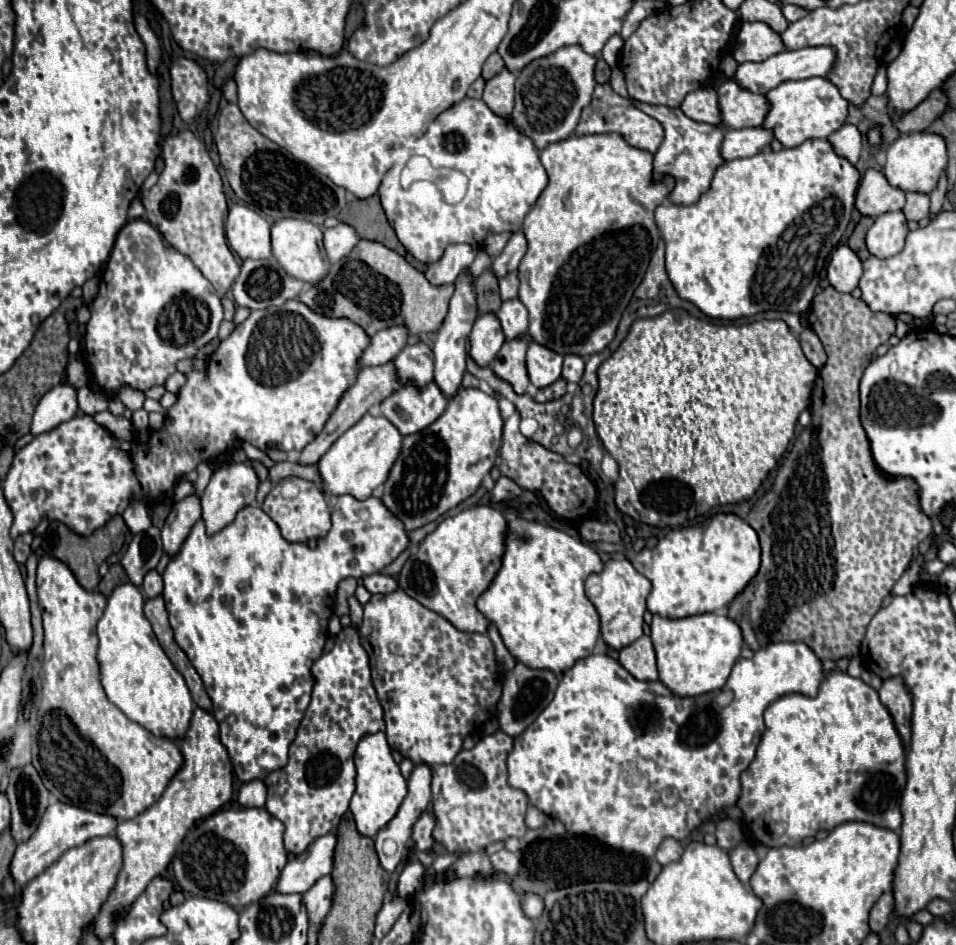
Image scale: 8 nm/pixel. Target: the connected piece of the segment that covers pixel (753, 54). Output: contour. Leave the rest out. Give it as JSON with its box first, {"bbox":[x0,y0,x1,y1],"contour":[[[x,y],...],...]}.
{"bbox":[733,23,785,63],"contour":[[[743,23],[737,33],[737,45],[733,57],[739,63],[745,61],[765,61],[775,53],[785,51],[781,35],[775,33],[767,23]]]}

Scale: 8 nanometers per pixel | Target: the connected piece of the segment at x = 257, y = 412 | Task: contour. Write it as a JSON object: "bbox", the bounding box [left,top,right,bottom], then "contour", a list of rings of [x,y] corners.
{"bbox":[3,299,369,539],"contour":[[[299,299],[285,301],[279,309],[253,311],[227,339],[221,341],[205,371],[187,373],[187,383],[179,391],[177,403],[167,411],[169,417],[165,427],[161,431],[151,431],[147,445],[139,445],[135,439],[117,441],[103,425],[97,425],[89,415],[83,415],[73,417],[19,449],[3,483],[3,493],[15,517],[11,537],[15,539],[33,531],[41,517],[63,521],[79,535],[91,535],[113,515],[123,513],[131,499],[163,499],[165,491],[173,489],[183,473],[189,473],[197,463],[207,461],[203,457],[207,453],[201,451],[199,457],[197,449],[223,453],[241,439],[253,441],[259,449],[275,447],[281,451],[301,451],[323,431],[323,425],[335,411],[339,399],[355,383],[357,373],[363,369],[359,365],[361,353],[367,349],[369,341],[369,335],[363,333],[363,327],[355,325],[355,321],[347,321],[345,317],[323,317],[321,313],[307,309]]]}

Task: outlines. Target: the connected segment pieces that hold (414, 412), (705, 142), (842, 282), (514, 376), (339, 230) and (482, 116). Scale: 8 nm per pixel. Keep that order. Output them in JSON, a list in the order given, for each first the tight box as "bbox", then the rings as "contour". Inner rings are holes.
[{"bbox":[381,381,447,435],"contour":[[[435,381],[425,387],[405,383],[397,393],[381,403],[381,415],[387,417],[401,435],[411,435],[431,425],[447,407],[447,397]]]},{"bbox":[631,99,725,205],"contour":[[[631,99],[631,103],[633,103],[633,107],[639,107],[641,111],[645,111],[647,115],[659,119],[665,129],[665,141],[657,149],[655,161],[653,161],[655,177],[657,179],[663,175],[675,177],[675,187],[669,195],[673,203],[681,203],[681,205],[695,203],[711,187],[717,167],[725,163],[725,159],[721,157],[721,143],[723,143],[723,135],[725,135],[723,127],[697,123],[697,121],[689,119],[681,109],[671,109],[665,105],[643,105],[641,101],[635,101],[635,99]]]},{"bbox":[827,245,863,293],"contour":[[[839,245],[827,267],[829,283],[841,293],[851,293],[857,287],[861,275],[863,269],[857,253],[851,251],[849,245]]]},{"bbox":[491,333,531,393],"contour":[[[527,333],[511,341],[505,341],[491,363],[495,375],[509,381],[517,393],[525,393],[529,387],[529,377],[527,377],[527,367],[525,367],[525,353],[527,353],[529,343],[531,343],[531,337]]]},{"bbox":[323,223,359,263],"contour":[[[337,223],[335,227],[325,229],[323,235],[325,235],[325,239],[323,239],[325,251],[327,251],[331,263],[345,257],[355,247],[355,243],[359,241],[359,235],[347,223]]]},{"bbox":[379,97,547,265],"contour":[[[465,97],[441,113],[423,137],[395,145],[395,163],[379,187],[379,197],[399,241],[415,259],[429,265],[451,243],[479,247],[489,233],[521,229],[527,211],[545,187],[547,173],[533,141],[519,133],[511,119],[495,115],[481,99]],[[411,155],[425,157],[415,156],[409,161]],[[405,191],[412,200],[405,197]]]}]

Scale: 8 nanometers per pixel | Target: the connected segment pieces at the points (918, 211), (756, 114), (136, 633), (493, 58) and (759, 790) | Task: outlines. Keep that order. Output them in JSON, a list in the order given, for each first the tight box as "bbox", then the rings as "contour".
[{"bbox":[903,193,929,221],"contour":[[[907,193],[907,203],[903,213],[909,221],[921,221],[929,213],[929,195],[927,193]]]},{"bbox":[719,79,767,129],"contour":[[[735,79],[725,81],[719,89],[719,105],[723,127],[743,129],[759,127],[767,115],[767,97],[743,89]]]},{"bbox":[97,583,195,739],"contour":[[[131,583],[117,585],[109,595],[105,613],[97,623],[101,683],[109,701],[131,721],[143,725],[155,735],[177,739],[187,733],[195,703],[183,677],[171,665],[159,641],[155,641],[151,623],[143,615],[143,603],[141,589]]]},{"bbox":[483,51,505,79],"contour":[[[497,51],[491,53],[491,55],[487,57],[485,65],[483,65],[483,79],[491,79],[491,77],[493,77],[495,73],[499,73],[503,67],[505,67],[505,65],[503,65],[503,59],[499,57],[499,53],[497,53]]]},{"bbox":[735,671,907,849],"contour":[[[833,671],[823,679],[817,697],[789,693],[789,695],[783,695],[781,699],[777,699],[775,703],[771,703],[765,711],[765,727],[767,729],[763,733],[759,747],[757,747],[757,755],[755,755],[753,763],[741,773],[741,795],[735,803],[743,811],[743,823],[747,825],[751,839],[757,841],[759,847],[771,849],[771,847],[779,847],[779,845],[799,845],[801,839],[813,837],[813,835],[817,835],[817,831],[823,831],[823,829],[829,831],[829,829],[833,829],[841,823],[847,823],[847,821],[863,821],[863,823],[879,825],[879,827],[891,829],[891,831],[901,829],[899,803],[901,803],[901,795],[903,795],[903,787],[905,787],[905,779],[907,779],[907,775],[905,775],[905,749],[903,749],[901,737],[893,725],[889,711],[883,707],[883,703],[877,697],[877,691],[873,687],[869,687],[861,679],[855,679],[843,671]]]}]

